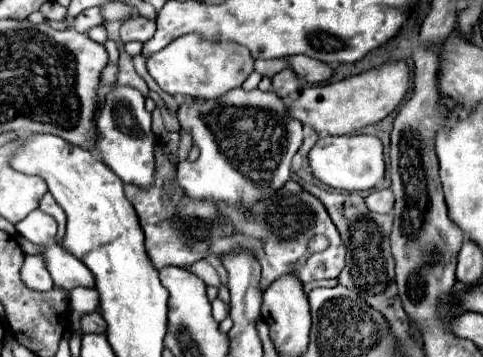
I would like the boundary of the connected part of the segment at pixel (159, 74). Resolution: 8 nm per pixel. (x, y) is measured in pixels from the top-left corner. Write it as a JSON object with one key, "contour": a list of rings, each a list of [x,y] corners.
{"contour":[[[185,34],[147,60],[147,70],[167,94],[217,98],[241,86],[253,72],[251,52],[235,42],[209,42],[201,34]]]}

